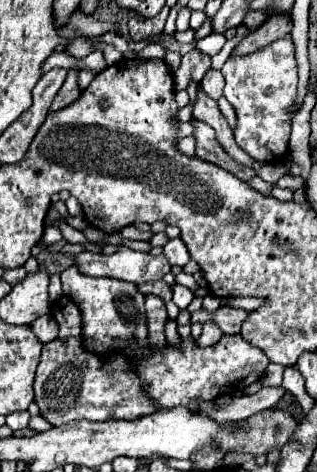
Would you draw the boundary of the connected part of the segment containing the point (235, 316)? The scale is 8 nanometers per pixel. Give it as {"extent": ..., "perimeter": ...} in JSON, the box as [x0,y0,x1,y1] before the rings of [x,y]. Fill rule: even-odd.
{"extent":[190,306,248,334],"perimeter":[[[220,306],[216,312],[206,312],[206,310],[198,310],[190,314],[190,324],[204,324],[208,320],[212,320],[224,334],[240,334],[240,326],[246,320],[248,312],[246,310],[236,310],[236,308],[226,308]]]}

